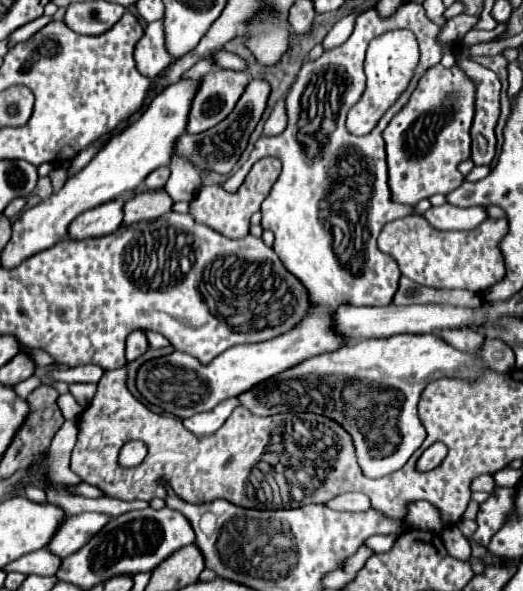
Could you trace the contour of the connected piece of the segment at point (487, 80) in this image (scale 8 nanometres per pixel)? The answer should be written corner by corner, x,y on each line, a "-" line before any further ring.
458,59
456,65
476,83
476,113
472,123
472,161
474,165
488,165
494,159
496,135
494,127
500,115
500,79
488,67

